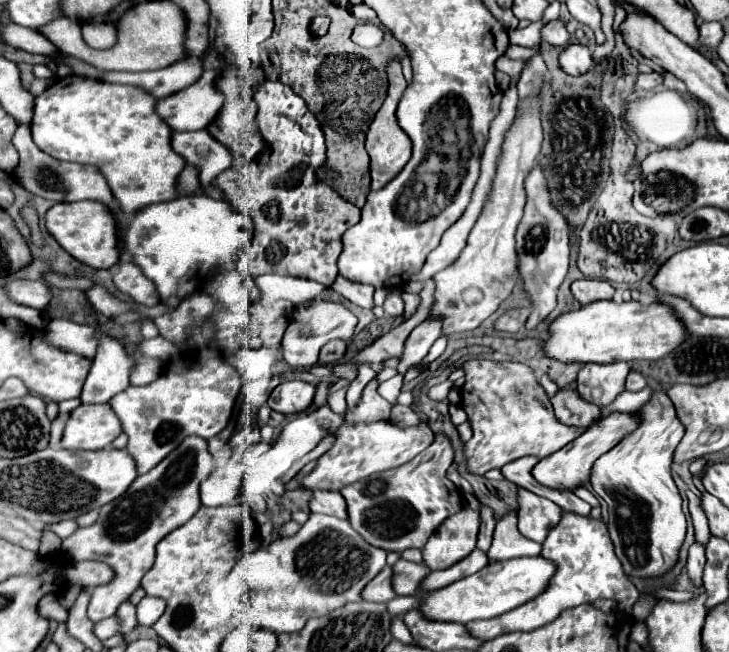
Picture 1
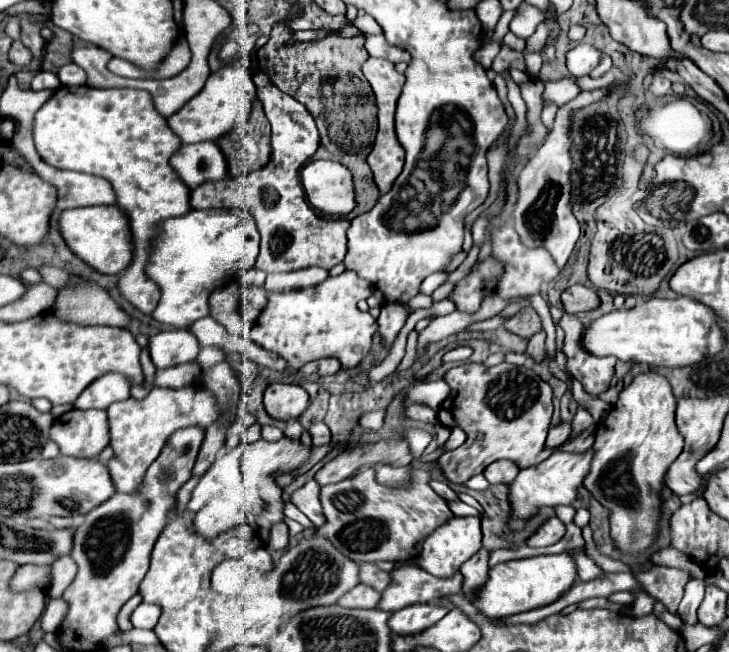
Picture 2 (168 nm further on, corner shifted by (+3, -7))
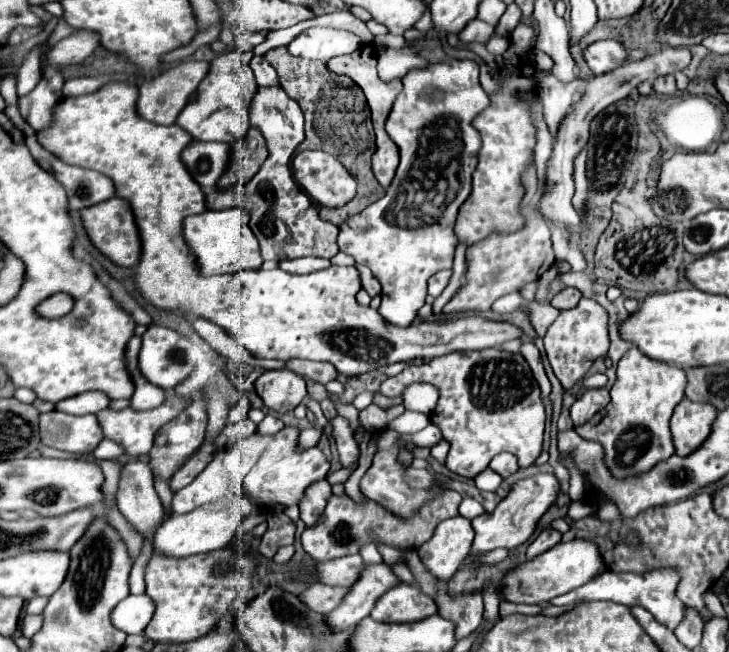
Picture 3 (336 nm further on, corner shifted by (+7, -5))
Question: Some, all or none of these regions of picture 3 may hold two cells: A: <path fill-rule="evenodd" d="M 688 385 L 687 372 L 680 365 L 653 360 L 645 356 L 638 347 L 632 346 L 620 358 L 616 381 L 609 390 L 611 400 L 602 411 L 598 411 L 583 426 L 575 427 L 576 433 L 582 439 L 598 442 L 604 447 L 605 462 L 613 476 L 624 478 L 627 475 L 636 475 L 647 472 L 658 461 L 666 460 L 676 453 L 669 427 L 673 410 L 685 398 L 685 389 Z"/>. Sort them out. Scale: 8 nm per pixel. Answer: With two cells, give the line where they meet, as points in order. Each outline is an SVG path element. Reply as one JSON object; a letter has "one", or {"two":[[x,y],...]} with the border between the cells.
{"A":"one"}

